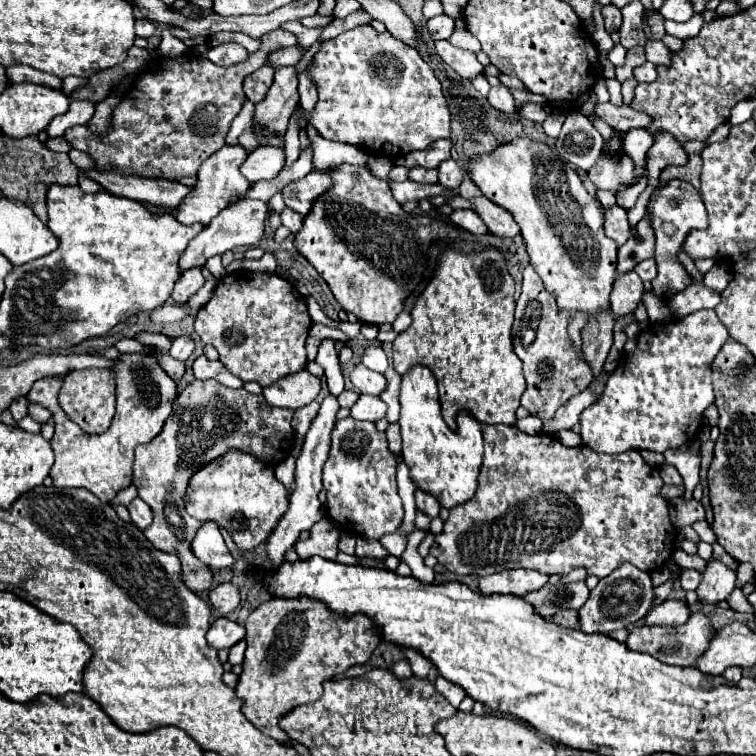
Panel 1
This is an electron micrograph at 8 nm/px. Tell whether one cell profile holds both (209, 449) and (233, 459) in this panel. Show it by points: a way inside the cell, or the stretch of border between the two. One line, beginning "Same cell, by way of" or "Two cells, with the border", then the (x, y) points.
Two cells, with the border (188, 483), (196, 468), (200, 468), (205, 463), (220, 457), (229, 449), (240, 449), (241, 451), (251, 453), (257, 459), (272, 467)

